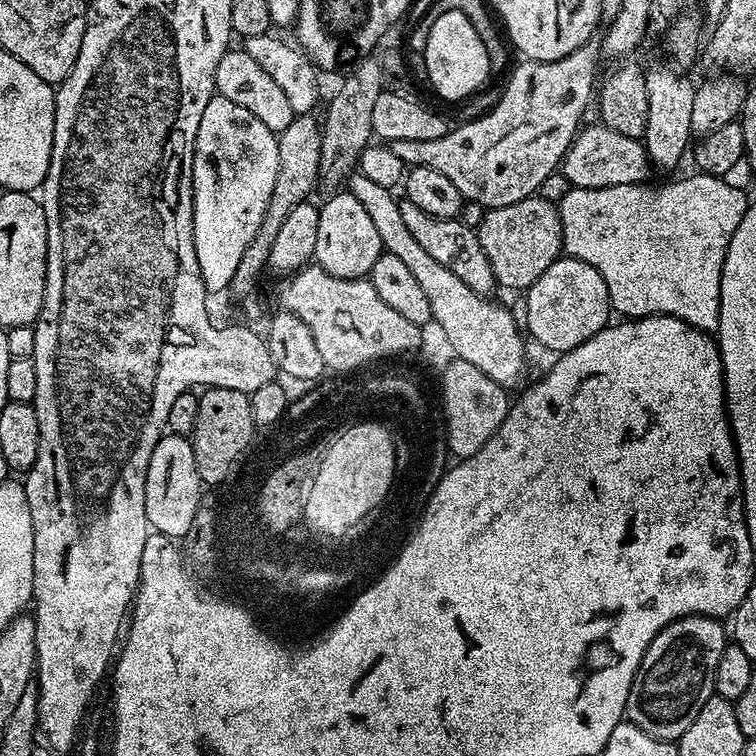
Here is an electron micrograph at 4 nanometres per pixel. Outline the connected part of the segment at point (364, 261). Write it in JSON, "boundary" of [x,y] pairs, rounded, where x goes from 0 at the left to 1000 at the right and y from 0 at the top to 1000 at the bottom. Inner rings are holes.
{"boundary":[[[450,251],[446,259],[437,261],[430,270],[425,269],[422,278],[421,321],[415,324],[417,348],[442,368],[475,370],[485,366],[495,347],[500,347],[508,333],[508,327],[505,315],[500,315],[500,304],[489,283],[484,283],[479,267],[474,267],[468,257]]]}

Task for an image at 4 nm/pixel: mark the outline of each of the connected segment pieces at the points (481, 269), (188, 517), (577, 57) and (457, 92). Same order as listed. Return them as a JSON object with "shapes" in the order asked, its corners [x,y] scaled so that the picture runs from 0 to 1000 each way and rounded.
{"shapes":[[[[538,262],[529,265],[529,276],[532,278],[532,294],[537,294],[542,310],[558,324],[558,331],[569,336],[569,341],[585,347],[590,357],[597,357],[604,368],[611,368],[622,384],[627,384],[635,392],[646,392],[649,381],[653,381],[656,369],[648,357],[648,347],[643,336],[635,329],[635,317],[631,315],[626,303],[618,302],[607,288],[591,291],[578,286],[565,286],[548,267]]],[[[218,574],[204,590],[204,601],[198,601],[198,616],[193,622],[193,685],[205,702],[222,710],[247,709],[262,675],[267,642],[262,616],[257,611],[254,583],[246,577]]],[[[792,46],[783,48],[776,53],[765,66],[757,67],[741,79],[701,79],[692,78],[687,81],[688,85],[676,91],[676,101],[669,111],[669,116],[663,120],[663,127],[649,147],[639,152],[632,157],[627,157],[622,161],[612,161],[597,168],[590,179],[585,183],[563,184],[562,187],[549,187],[546,184],[521,184],[516,188],[516,193],[521,198],[521,204],[526,209],[532,209],[534,217],[538,221],[556,221],[577,225],[579,229],[586,230],[590,235],[595,237],[595,241],[601,242],[601,246],[606,249],[606,254],[611,257],[615,265],[632,267],[643,278],[648,275],[663,275],[664,272],[679,271],[680,267],[688,267],[690,262],[708,258],[713,249],[726,234],[726,230],[737,226],[737,222],[742,218],[747,202],[751,201],[753,193],[757,190],[758,183],[769,168],[769,156],[780,135],[780,130],[786,127],[788,112],[791,108],[791,82],[796,79],[798,57]]],[[[606,13],[591,15],[575,25],[567,49],[563,50],[558,78],[561,95],[571,110],[570,120],[589,135],[618,132],[635,122],[651,101],[644,61],[632,50],[616,19]]]]}

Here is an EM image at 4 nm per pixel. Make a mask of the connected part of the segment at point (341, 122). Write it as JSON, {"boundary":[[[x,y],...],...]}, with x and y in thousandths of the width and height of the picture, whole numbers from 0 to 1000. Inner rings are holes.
{"boundary":[[[488,77],[476,81],[459,97],[460,102],[450,111],[450,118],[434,138],[434,149],[426,153],[426,198],[423,200],[425,239],[444,243],[459,239],[463,229],[475,218],[479,198],[493,184],[489,156],[495,151],[495,134],[504,122],[501,78]]]}

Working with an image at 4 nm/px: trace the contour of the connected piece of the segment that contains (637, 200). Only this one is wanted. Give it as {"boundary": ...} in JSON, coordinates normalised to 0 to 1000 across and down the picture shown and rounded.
{"boundary":[[[905,233],[890,243],[878,243],[874,249],[861,249],[861,242],[829,243],[828,246],[802,246],[800,249],[759,249],[753,247],[749,258],[738,267],[741,292],[743,294],[743,320],[746,333],[765,341],[770,347],[780,347],[796,369],[802,373],[802,384],[807,389],[810,413],[820,421],[845,421],[848,418],[890,418],[907,426],[915,434],[930,439],[946,440],[952,425],[952,380],[955,378],[955,352],[960,347],[960,331],[966,325],[966,315],[971,315],[971,304],[976,304],[976,294],[987,283],[992,261],[979,249],[962,243],[962,237],[950,233]]]}

